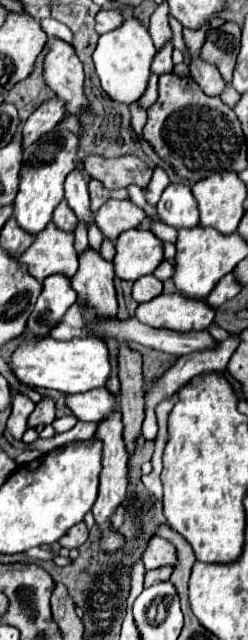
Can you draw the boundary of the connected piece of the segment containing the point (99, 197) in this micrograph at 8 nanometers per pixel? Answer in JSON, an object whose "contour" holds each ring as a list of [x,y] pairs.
{"contour":[[[91,179],[89,181],[89,193],[91,193],[91,211],[99,211],[99,207],[109,201],[109,199],[129,199],[127,189],[119,191],[107,191],[99,181]]]}

